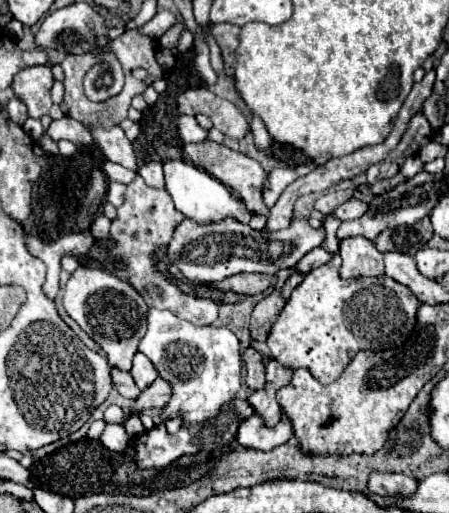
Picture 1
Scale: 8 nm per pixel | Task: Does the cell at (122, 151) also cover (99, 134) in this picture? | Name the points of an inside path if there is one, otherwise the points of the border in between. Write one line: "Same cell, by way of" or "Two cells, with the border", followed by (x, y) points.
Same cell, by way of (112, 149)

